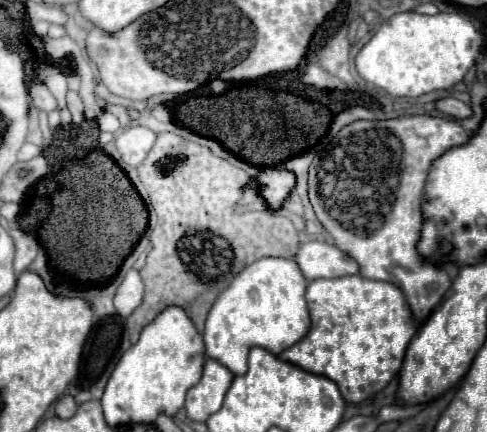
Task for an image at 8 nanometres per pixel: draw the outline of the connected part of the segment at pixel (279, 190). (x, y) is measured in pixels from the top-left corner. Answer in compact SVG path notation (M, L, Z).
M259 169L255 179L261 187L261 197L271 209L281 207L295 187L295 175L285 169Z

